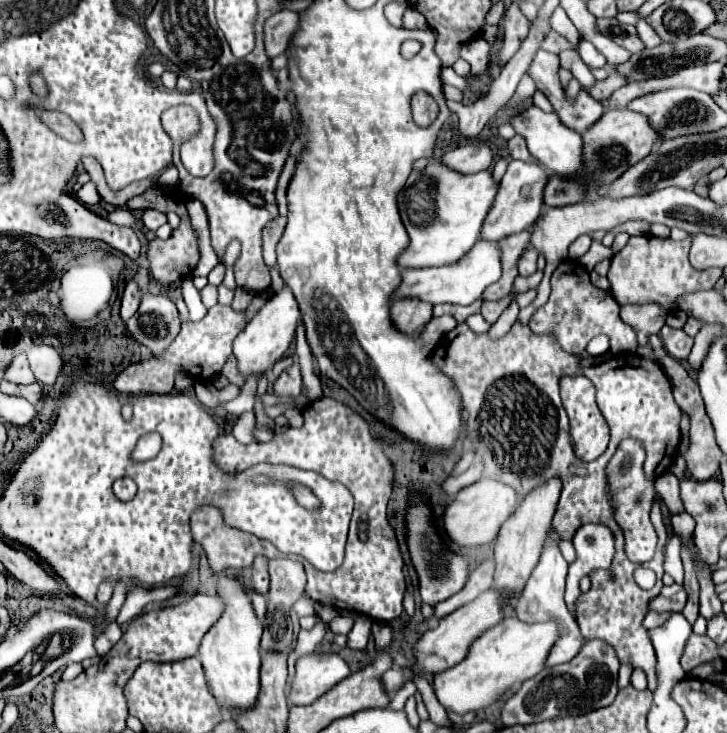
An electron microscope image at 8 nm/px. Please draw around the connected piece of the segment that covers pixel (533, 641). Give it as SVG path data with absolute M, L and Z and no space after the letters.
M515 616L505 618L499 626L491 628L491 632L485 632L479 640L475 640L471 652L467 654L467 660L435 676L435 694L447 710L453 710L457 714L493 706L501 702L507 690L545 668L547 656L557 640L559 628L553 620L543 624L523 624Z

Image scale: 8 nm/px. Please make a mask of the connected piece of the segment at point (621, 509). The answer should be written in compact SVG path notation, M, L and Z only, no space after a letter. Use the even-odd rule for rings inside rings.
M623 440L623 444L619 444L615 456L611 458L611 488L619 488L619 500L615 500L615 520L619 520L625 534L627 558L631 558L635 564L645 564L653 558L657 546L657 534L649 520L655 490L653 484L647 484L647 478L643 476L643 446L639 442ZM625 460L629 460L627 468L623 466Z

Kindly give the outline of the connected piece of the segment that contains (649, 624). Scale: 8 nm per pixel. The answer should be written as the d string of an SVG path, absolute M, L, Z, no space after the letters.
M647 612L645 620L643 620L643 628L651 630L651 628L657 628L661 624L665 624L669 618L671 618L673 612L663 612L663 614L657 614L657 612Z

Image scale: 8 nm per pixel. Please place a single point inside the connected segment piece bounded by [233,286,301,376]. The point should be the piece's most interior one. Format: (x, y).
(265, 339)

